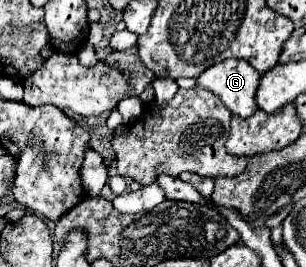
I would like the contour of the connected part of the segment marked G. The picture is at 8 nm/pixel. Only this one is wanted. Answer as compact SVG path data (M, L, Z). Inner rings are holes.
M222 60L202 72L196 80L198 86L214 92L230 108L230 112L240 118L248 118L258 110L254 96L260 74L246 60Z

